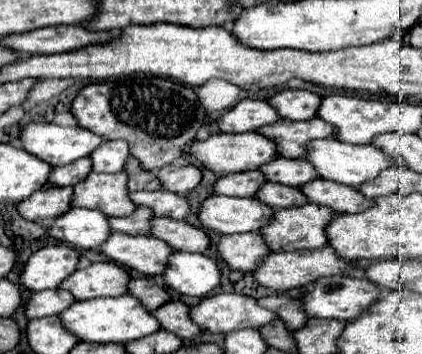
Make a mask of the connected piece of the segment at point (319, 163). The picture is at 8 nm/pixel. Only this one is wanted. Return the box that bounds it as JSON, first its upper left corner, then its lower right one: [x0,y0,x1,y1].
[305,139,393,187]

